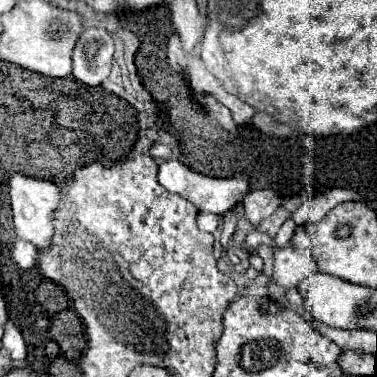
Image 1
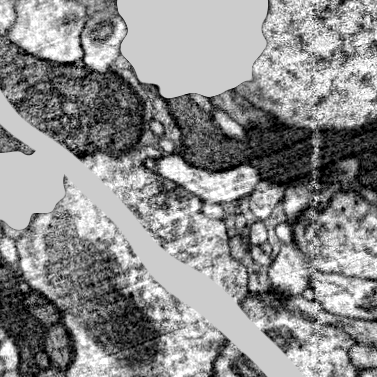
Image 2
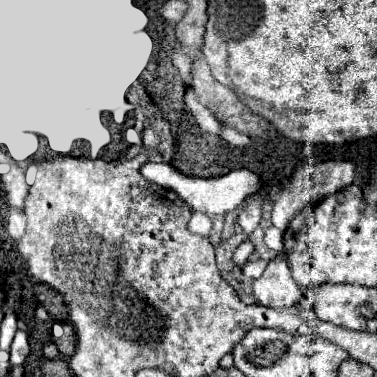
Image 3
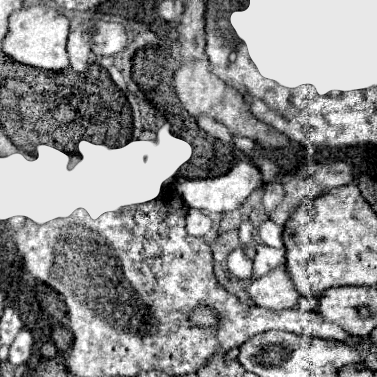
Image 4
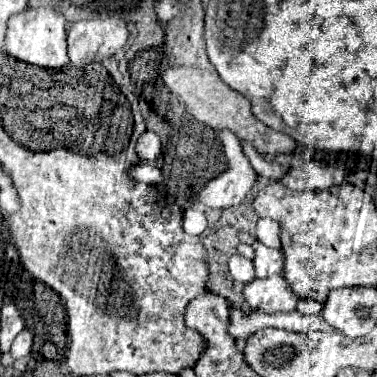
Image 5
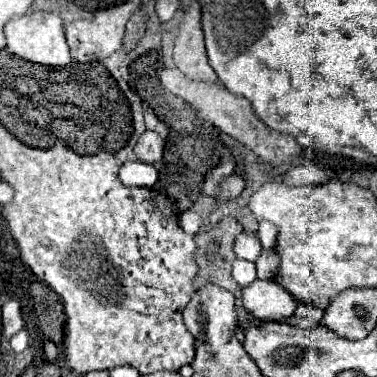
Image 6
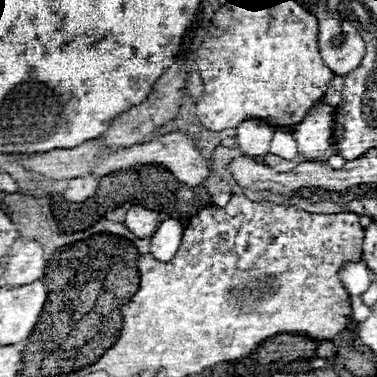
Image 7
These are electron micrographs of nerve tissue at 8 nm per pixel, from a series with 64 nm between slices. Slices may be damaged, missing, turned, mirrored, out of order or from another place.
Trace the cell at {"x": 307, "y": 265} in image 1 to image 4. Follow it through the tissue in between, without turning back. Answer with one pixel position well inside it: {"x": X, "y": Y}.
{"x": 276, "y": 291}

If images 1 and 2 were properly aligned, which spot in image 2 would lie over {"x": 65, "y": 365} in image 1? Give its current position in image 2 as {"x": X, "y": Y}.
{"x": 56, "y": 375}

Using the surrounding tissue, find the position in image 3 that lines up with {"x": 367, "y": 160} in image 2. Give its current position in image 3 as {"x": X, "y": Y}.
{"x": 359, "y": 169}

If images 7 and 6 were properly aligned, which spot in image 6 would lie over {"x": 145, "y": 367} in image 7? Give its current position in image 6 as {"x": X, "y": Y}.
{"x": 5, "y": 175}

